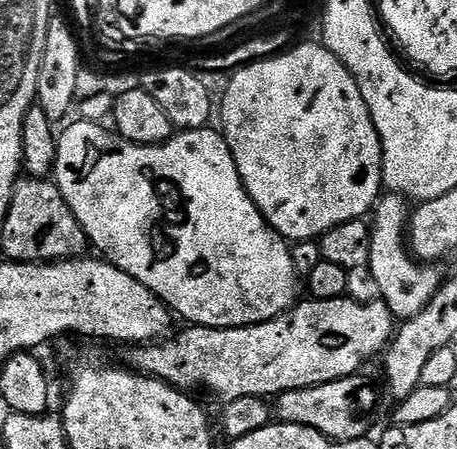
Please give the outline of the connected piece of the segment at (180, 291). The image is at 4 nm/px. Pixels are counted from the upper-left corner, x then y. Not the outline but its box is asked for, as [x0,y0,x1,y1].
[55,122,299,327]

